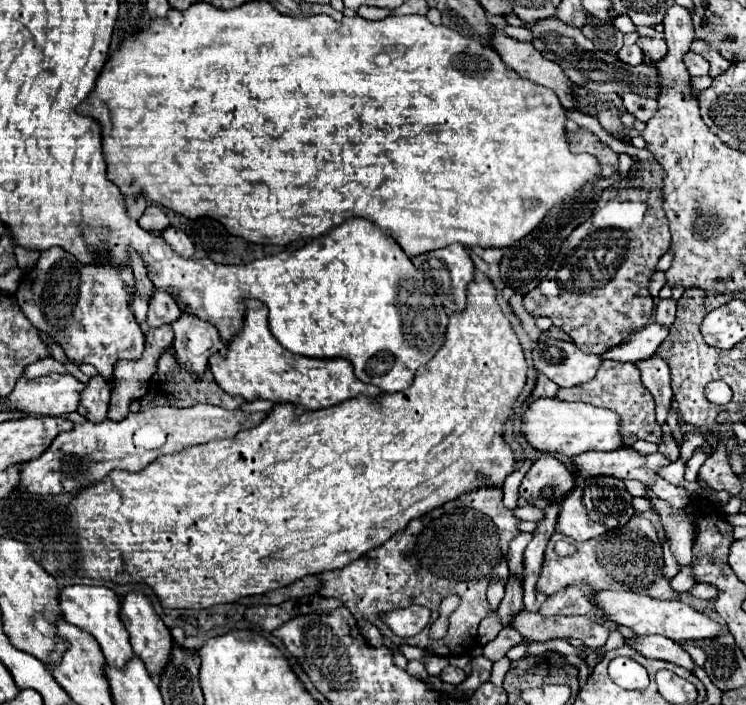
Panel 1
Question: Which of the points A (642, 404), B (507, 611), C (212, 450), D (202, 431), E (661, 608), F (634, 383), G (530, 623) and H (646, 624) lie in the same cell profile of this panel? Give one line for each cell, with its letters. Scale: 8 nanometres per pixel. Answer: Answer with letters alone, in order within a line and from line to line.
A F
B
C
D
E H
G

